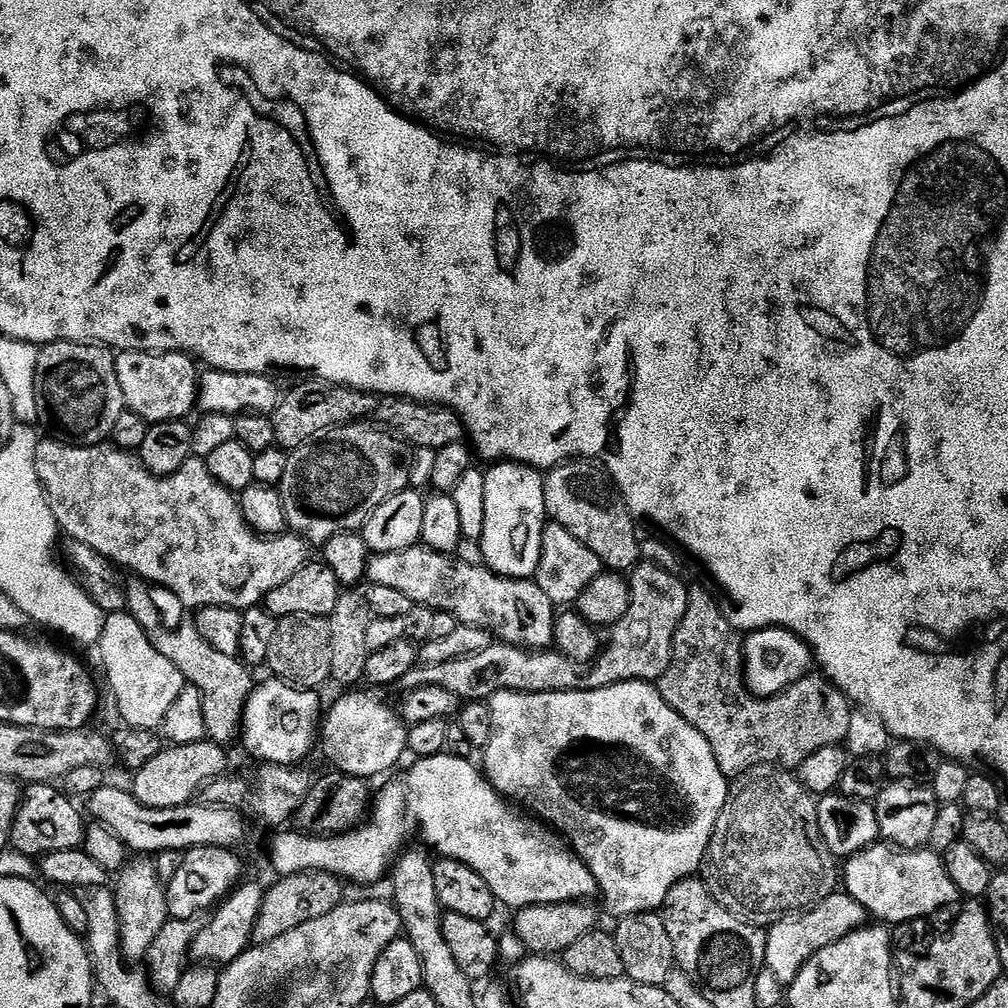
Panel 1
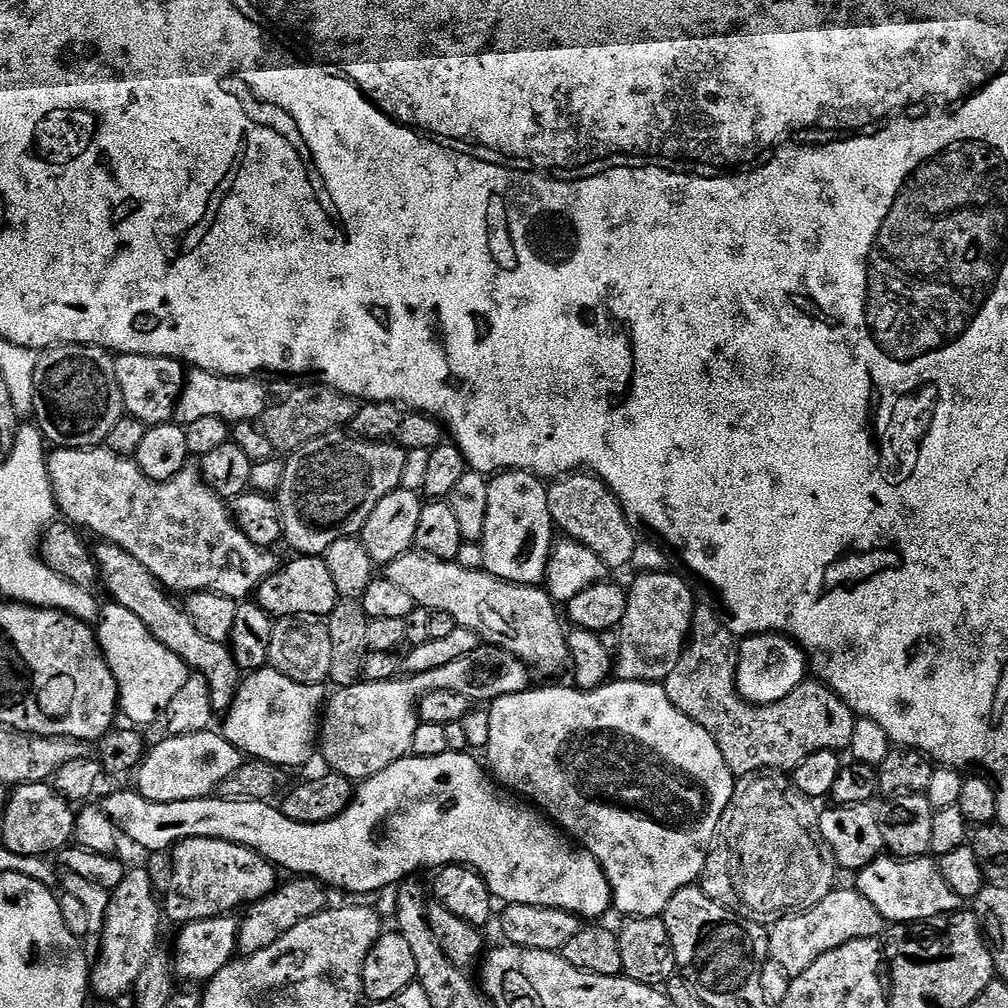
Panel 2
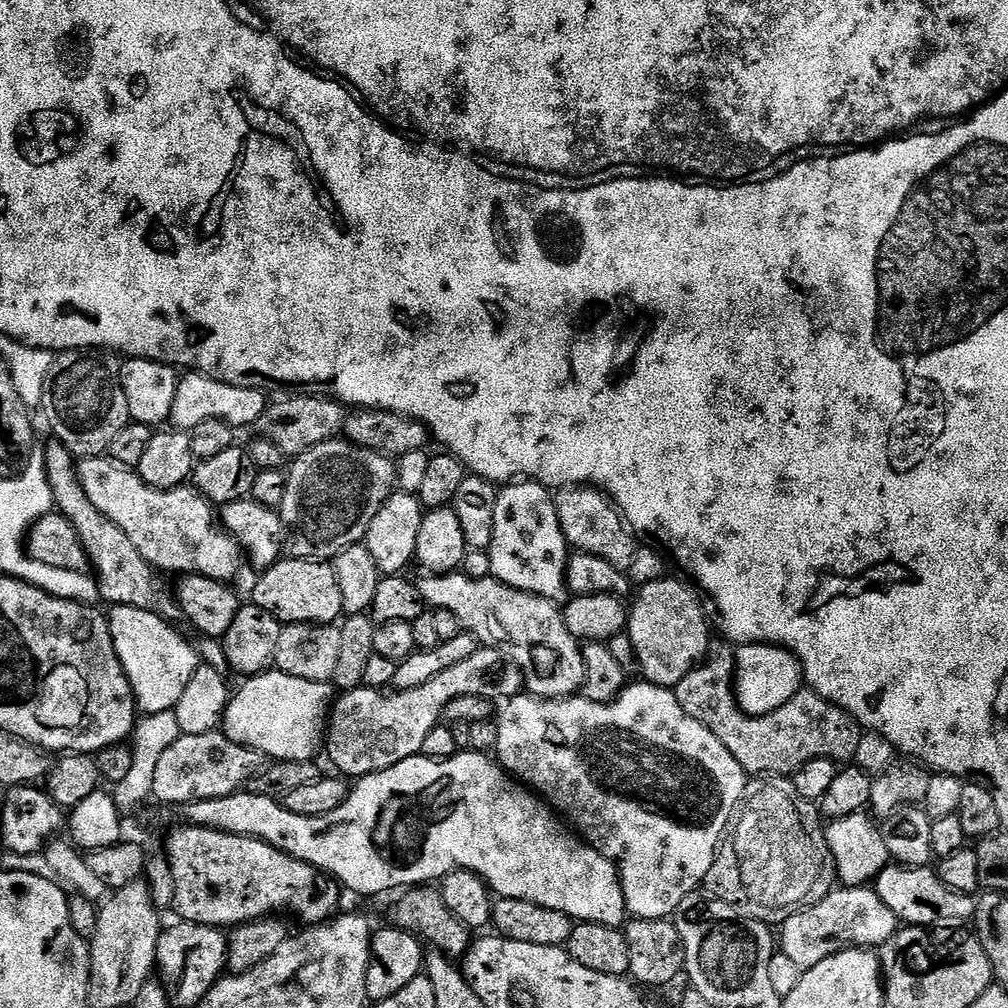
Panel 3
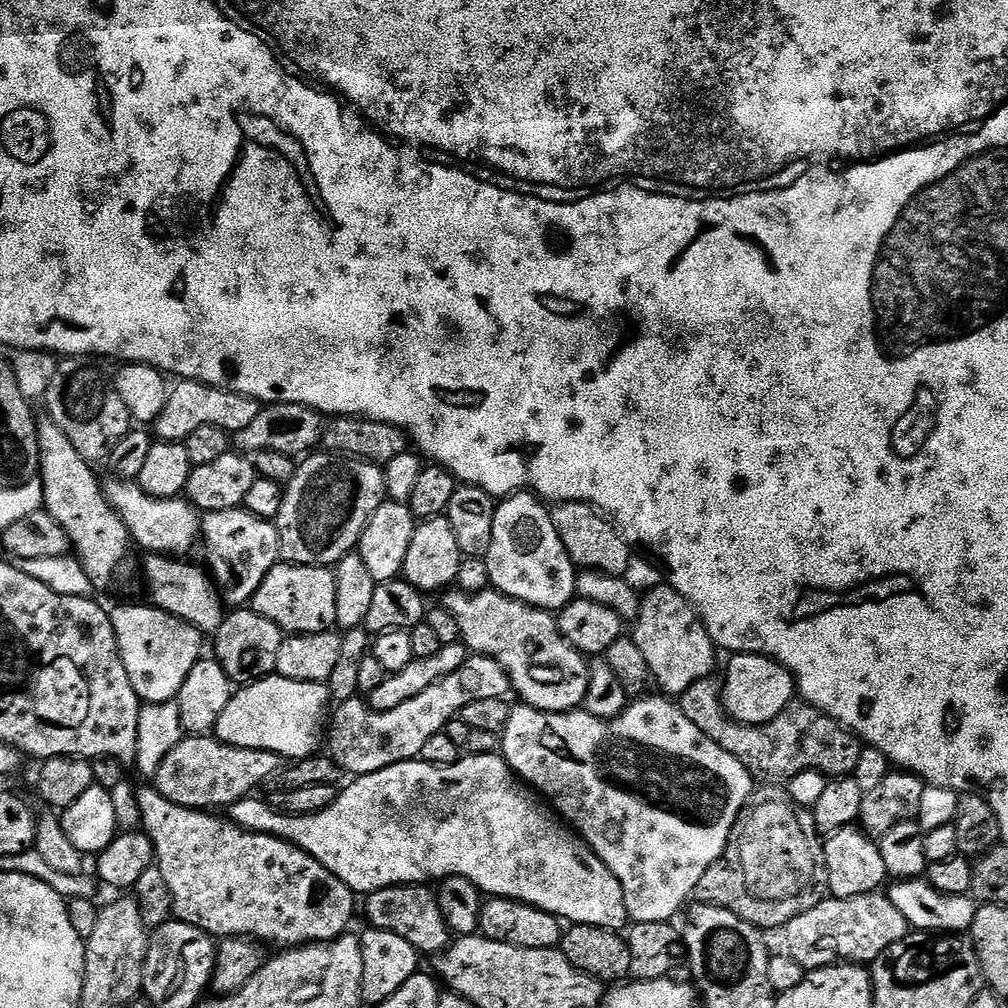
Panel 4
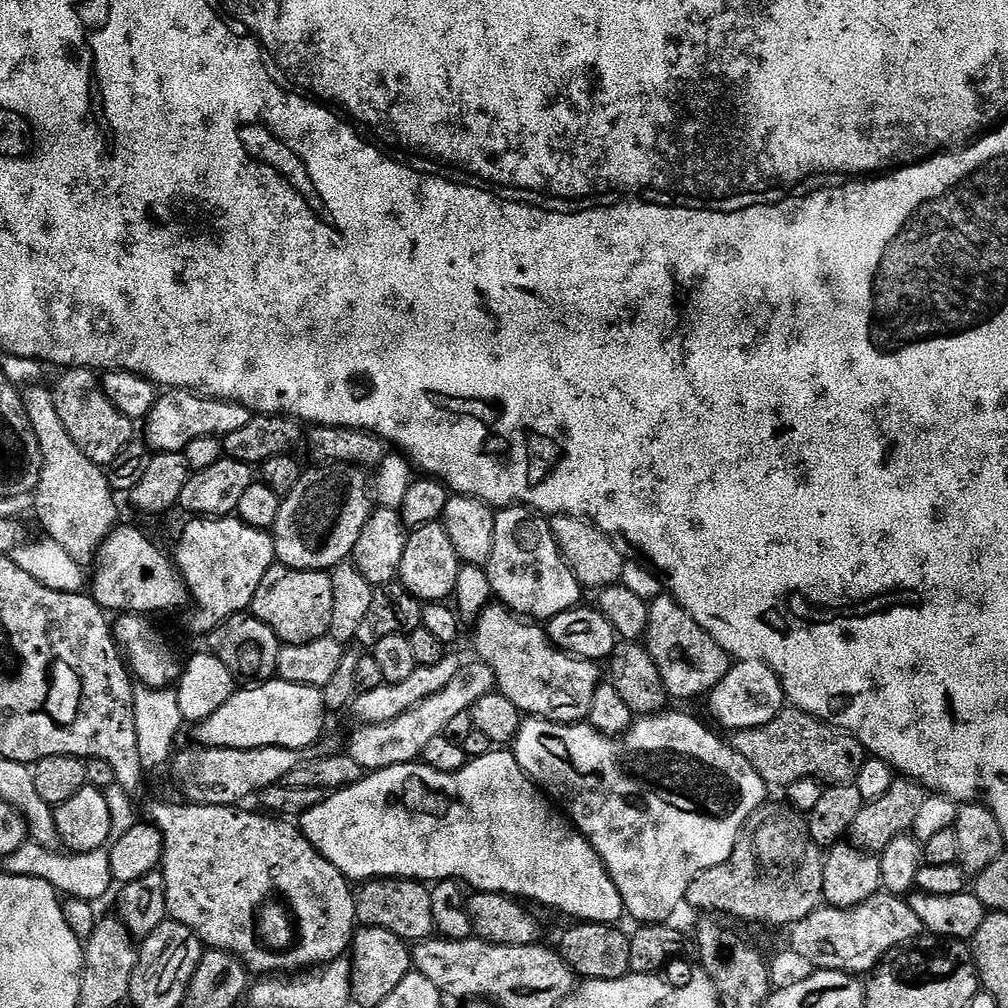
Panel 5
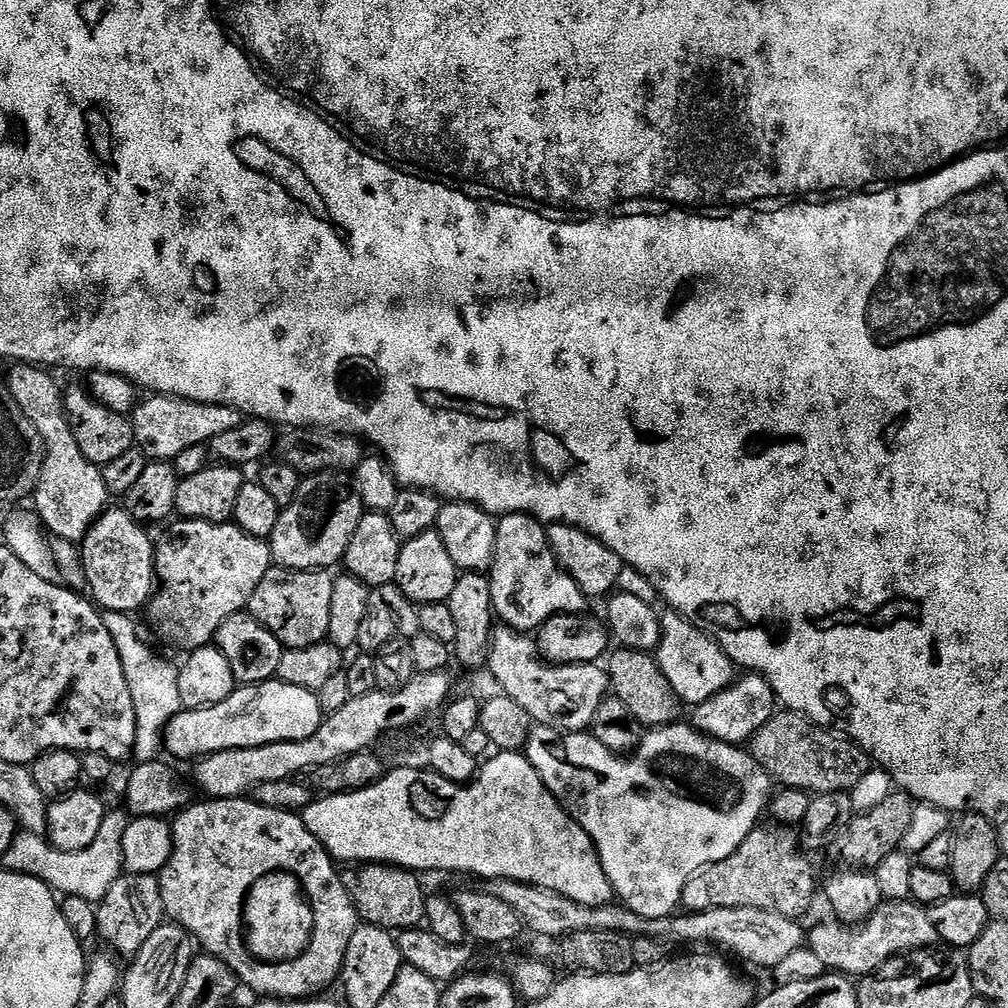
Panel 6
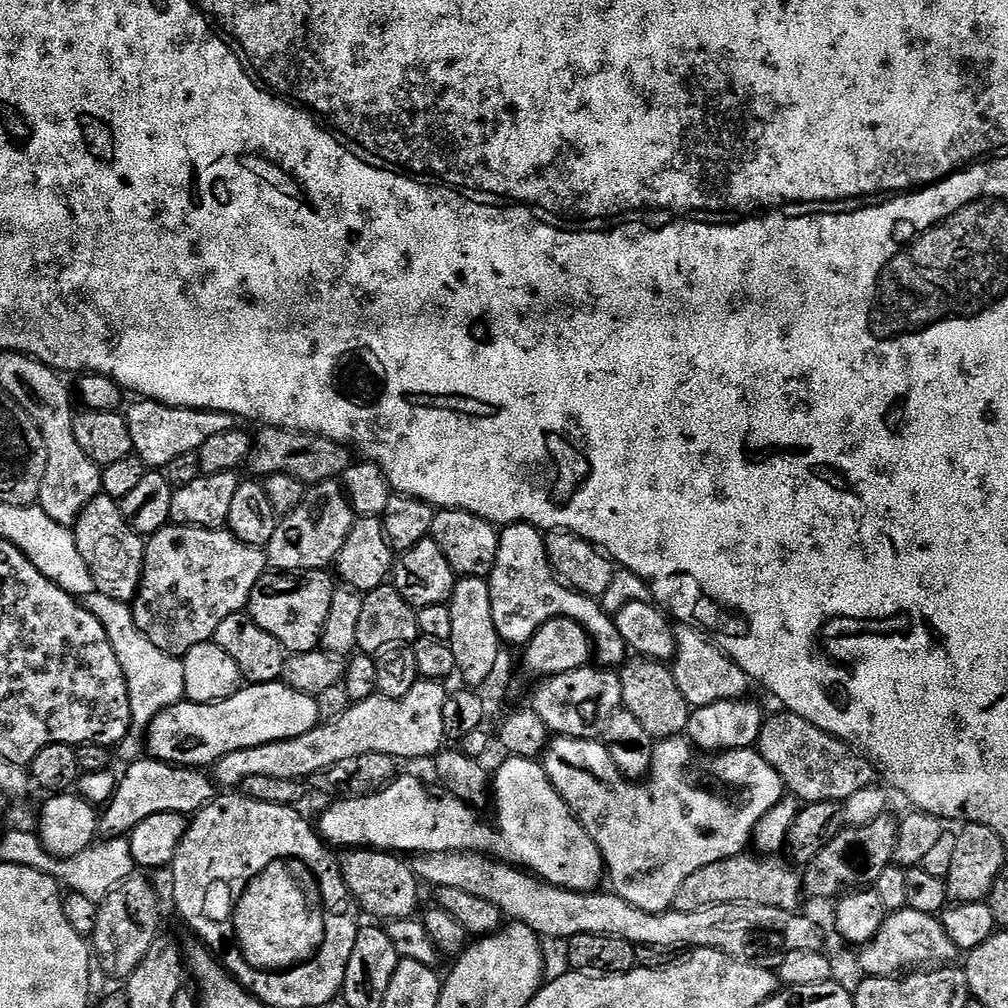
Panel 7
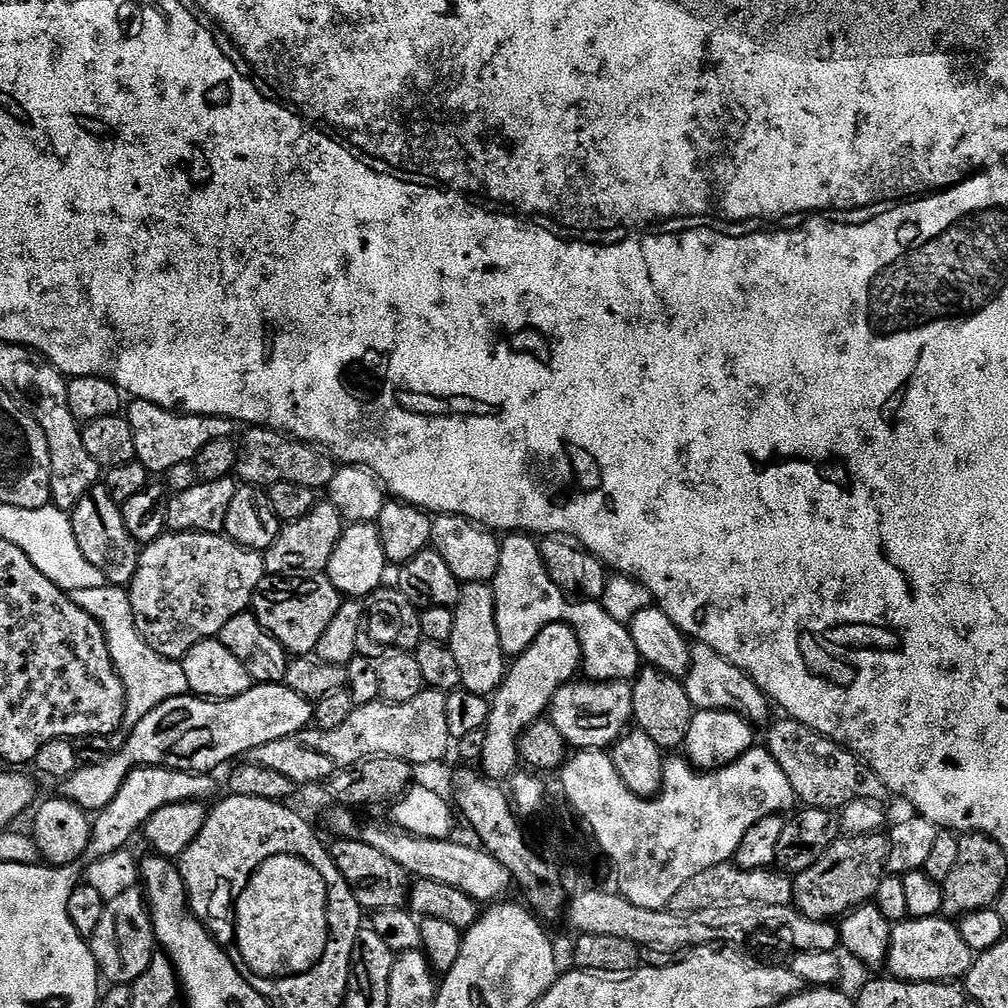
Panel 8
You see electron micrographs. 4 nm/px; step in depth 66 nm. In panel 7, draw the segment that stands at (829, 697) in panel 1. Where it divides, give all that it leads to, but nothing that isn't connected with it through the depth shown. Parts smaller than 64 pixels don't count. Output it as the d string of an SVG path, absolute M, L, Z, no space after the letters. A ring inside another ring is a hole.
M787 710L765 719L760 727L758 751L774 770L778 770L785 789L805 805L841 803L850 798L850 794L858 794L858 790L869 787L878 776L867 756Z

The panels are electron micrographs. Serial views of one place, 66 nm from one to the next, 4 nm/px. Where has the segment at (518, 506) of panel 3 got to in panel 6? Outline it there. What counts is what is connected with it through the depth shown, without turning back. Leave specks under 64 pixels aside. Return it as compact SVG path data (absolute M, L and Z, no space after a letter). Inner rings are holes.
M515 512L499 517L496 526L494 562L490 569L492 581L492 611L501 625L525 634L535 633L552 616L564 612L583 613L589 597L565 574L552 553L548 529L534 516Z

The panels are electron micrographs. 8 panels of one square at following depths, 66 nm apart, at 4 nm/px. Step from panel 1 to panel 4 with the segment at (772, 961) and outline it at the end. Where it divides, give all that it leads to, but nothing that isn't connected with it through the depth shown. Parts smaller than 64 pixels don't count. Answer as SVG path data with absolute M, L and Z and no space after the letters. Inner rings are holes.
M862 894L858 898L825 898L821 904L814 906L814 910L806 910L806 914L798 914L789 924L785 924L782 929L784 944L787 955L798 962L806 970L826 968L833 964L847 962L849 964L859 964L861 966L871 965L894 942L898 942L902 937L909 935L910 929L906 918L898 914L894 904L888 900L884 894Z

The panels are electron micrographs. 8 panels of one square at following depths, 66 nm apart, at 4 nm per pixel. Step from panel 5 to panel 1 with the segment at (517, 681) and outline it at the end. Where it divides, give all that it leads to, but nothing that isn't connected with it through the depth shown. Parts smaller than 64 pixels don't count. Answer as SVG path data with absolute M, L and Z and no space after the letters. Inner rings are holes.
M423 546L376 554L368 561L369 585L391 586L402 590L413 605L437 612L449 612L461 625L484 628L499 643L513 644L529 650L548 650L556 639L557 609L542 594L535 579L512 580L497 576L487 566L475 568L447 552L435 552Z

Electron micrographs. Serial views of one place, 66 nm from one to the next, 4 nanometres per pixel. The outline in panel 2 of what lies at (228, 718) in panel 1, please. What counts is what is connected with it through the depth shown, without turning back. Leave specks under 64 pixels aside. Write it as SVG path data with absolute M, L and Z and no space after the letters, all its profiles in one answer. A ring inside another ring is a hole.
M100 542L97 545L94 548L96 564L100 567L103 587L112 595L109 596L111 603L126 606L130 614L146 622L146 628L164 646L174 650L177 661L185 660L195 675L206 678L210 686L213 709L217 713L227 713L235 703L236 693L242 683L242 673L232 657L231 647L202 635L187 611L181 605L179 608L171 600L173 597L169 595L164 585L158 582L158 578L154 578L154 574L150 574L150 570L146 570L146 566L142 566L142 562L138 562L138 558L134 558L134 554L126 554L126 550L107 542Z

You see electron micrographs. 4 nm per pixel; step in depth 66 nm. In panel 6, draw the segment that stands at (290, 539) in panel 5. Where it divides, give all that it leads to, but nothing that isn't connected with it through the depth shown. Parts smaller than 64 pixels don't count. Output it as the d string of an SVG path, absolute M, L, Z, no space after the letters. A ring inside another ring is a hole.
M335 470L331 472L313 472L305 475L300 482L300 489L298 490L298 498L294 498L294 502L290 502L287 508L283 509L278 518L278 526L274 526L274 534L270 537L270 547L272 550L272 559L281 568L297 568L298 570L310 570L315 568L317 570L332 570L335 569L335 564L339 565L343 561L346 554L346 546L350 546L350 538L354 538L354 530L358 530L358 522L362 522L362 518L365 514L365 506L360 501L360 496L356 493L355 487L353 487L354 480L347 472L337 472Z

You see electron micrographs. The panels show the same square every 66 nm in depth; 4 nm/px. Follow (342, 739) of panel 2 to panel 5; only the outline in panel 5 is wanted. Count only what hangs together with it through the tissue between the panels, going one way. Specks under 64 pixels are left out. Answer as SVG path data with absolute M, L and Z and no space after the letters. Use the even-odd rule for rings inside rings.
M479 662L461 663L458 674L442 690L430 698L426 698L416 708L406 710L398 718L385 724L360 724L352 732L348 740L346 754L358 762L365 770L389 768L395 764L410 764L423 757L426 745L434 738L445 735L450 726L450 718L463 712L471 712L478 698L486 698L486 694L497 691L496 679L490 666Z

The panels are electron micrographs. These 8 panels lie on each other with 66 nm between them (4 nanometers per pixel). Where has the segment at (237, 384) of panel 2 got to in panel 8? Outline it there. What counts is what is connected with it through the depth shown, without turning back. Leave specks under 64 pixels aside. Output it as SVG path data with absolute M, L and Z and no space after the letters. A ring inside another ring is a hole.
M133 399L131 403L128 412L126 408L126 419L133 434L136 459L149 474L156 474L156 472L167 474L174 466L191 464L192 459L198 454L198 450L202 450L202 446L206 446L206 442L226 440L237 435L237 421L228 420L225 416L190 416L179 410L154 406L154 402L145 400Z

